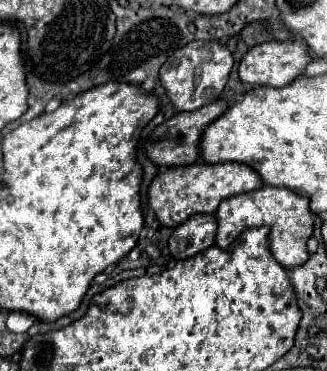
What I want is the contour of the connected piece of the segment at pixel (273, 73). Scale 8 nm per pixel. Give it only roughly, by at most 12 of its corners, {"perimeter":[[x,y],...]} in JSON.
{"perimeter":[[303,41],[249,49],[239,79],[289,85],[311,61]]}

